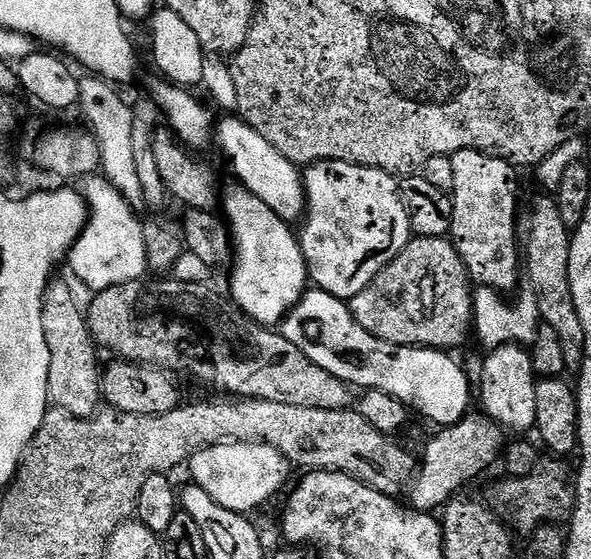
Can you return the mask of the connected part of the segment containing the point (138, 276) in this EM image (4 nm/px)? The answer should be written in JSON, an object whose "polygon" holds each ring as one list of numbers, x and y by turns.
{"polygon":[[103,176,85,177,82,193,90,213,80,239,72,245,70,251,70,263,72,262,77,280,85,282,92,292,120,286,124,282,141,281,149,273,149,269,144,222,136,219,139,218,137,211]]}

